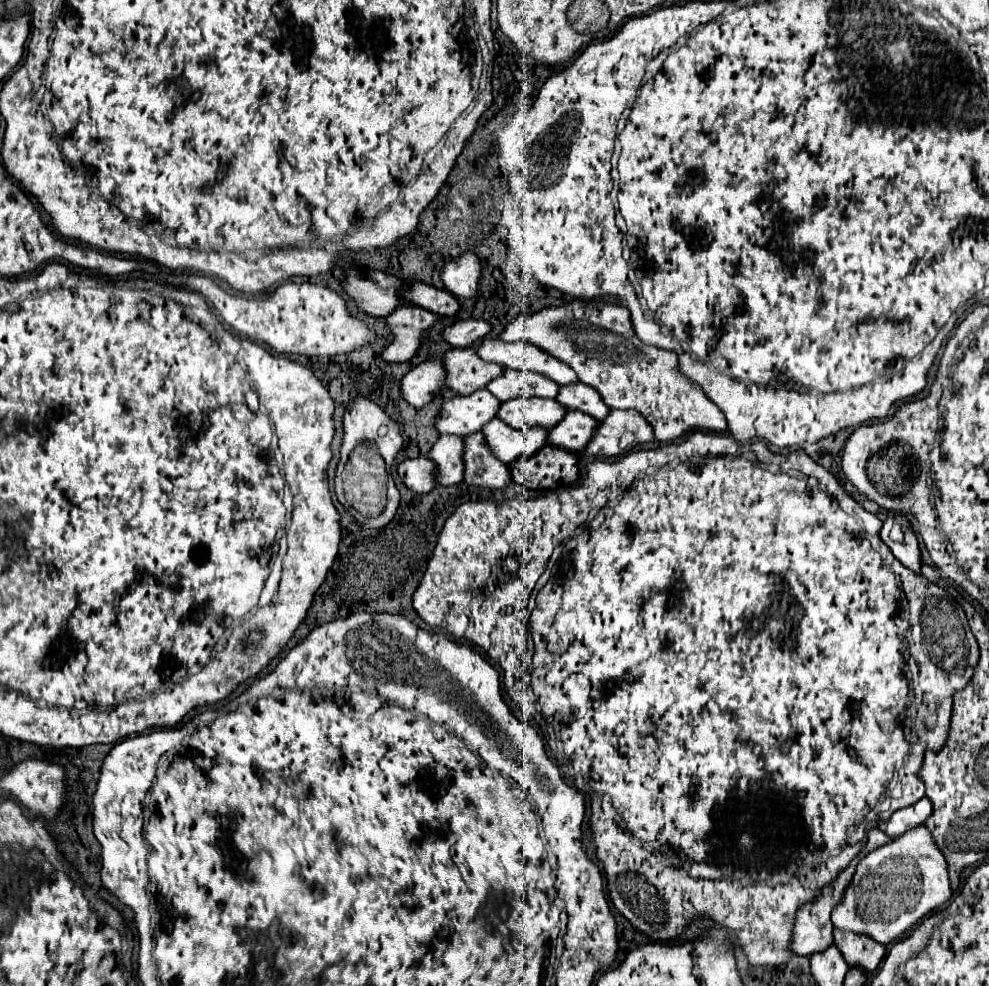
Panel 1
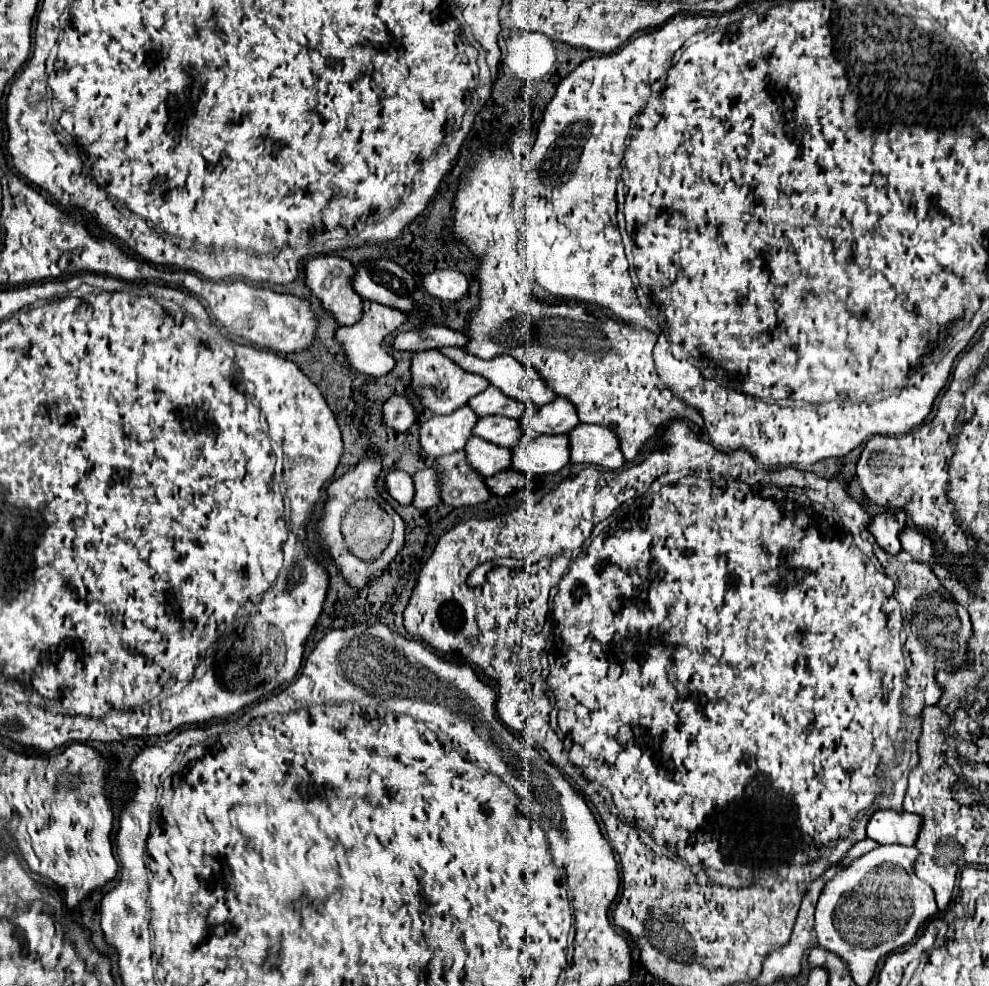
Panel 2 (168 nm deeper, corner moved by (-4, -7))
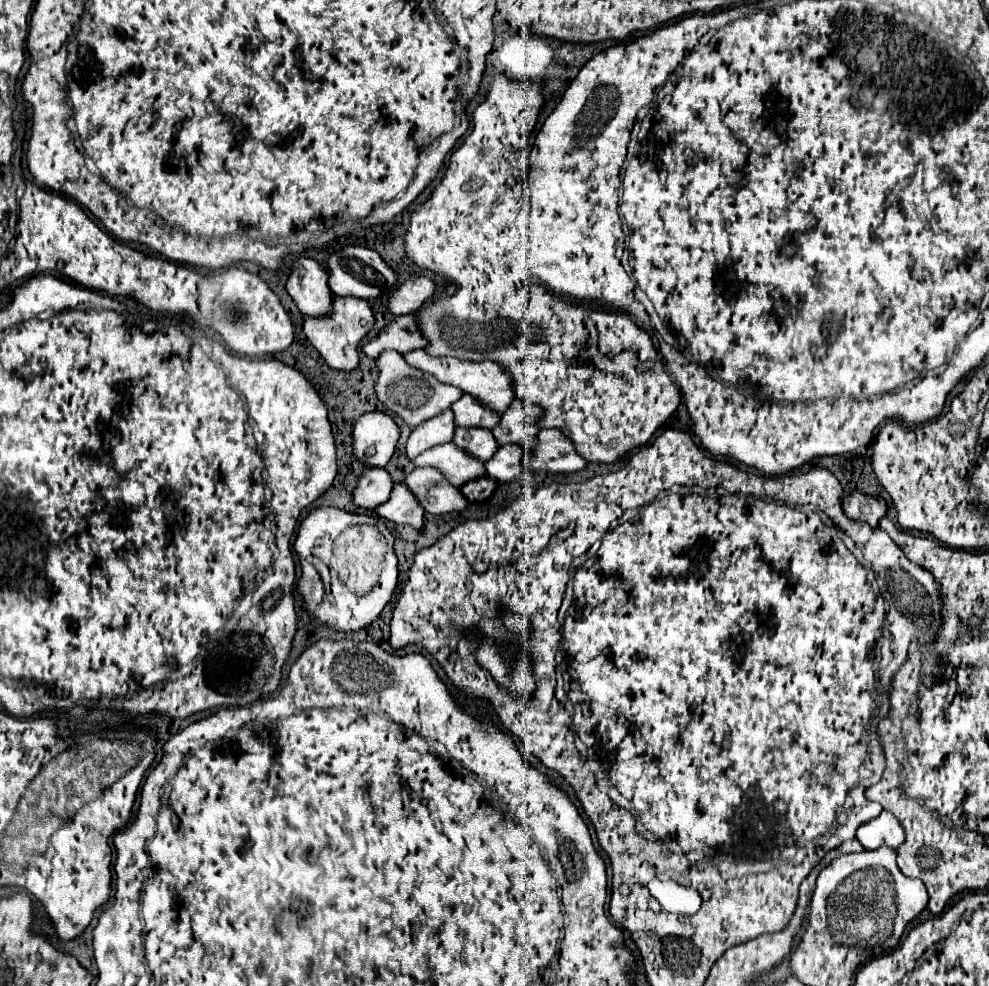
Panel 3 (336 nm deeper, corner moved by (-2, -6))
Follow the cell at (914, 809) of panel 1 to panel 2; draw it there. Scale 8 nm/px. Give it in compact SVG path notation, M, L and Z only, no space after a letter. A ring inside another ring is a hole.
M883 809L875 811L873 817L867 823L867 837L877 841L879 845L915 845L917 833L921 827L921 817L913 817L913 813L903 813L903 811L893 811L893 809Z

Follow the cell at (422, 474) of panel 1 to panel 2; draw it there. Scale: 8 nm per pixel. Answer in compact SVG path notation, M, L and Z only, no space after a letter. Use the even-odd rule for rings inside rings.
M389 471L385 477L385 491L401 505L411 505L413 501L413 479L405 471Z

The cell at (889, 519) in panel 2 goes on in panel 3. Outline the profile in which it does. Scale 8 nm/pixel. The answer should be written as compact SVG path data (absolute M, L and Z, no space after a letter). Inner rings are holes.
M853 492L843 500L843 512L853 520L861 520L867 522L871 528L877 528L879 520L887 516L887 504L881 498L871 498Z

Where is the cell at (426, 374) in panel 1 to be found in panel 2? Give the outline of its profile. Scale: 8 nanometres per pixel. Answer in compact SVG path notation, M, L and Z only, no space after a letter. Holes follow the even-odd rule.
M395 395L385 401L383 419L381 419L385 427L389 427L395 433L405 433L413 425L413 421L415 421L415 411L407 397Z

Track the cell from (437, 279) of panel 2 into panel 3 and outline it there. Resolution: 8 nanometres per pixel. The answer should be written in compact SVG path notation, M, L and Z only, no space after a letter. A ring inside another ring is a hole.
M415 276L403 282L395 294L389 298L389 310L397 316L415 312L437 292L437 284L427 276Z

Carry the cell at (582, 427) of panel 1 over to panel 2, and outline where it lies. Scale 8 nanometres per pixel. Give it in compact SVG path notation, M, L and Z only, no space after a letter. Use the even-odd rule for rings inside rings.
M567 435L561 437L533 437L529 439L519 439L515 447L511 447L511 463L509 469L525 475L527 479L537 479L541 475L557 473L569 463L569 439Z

